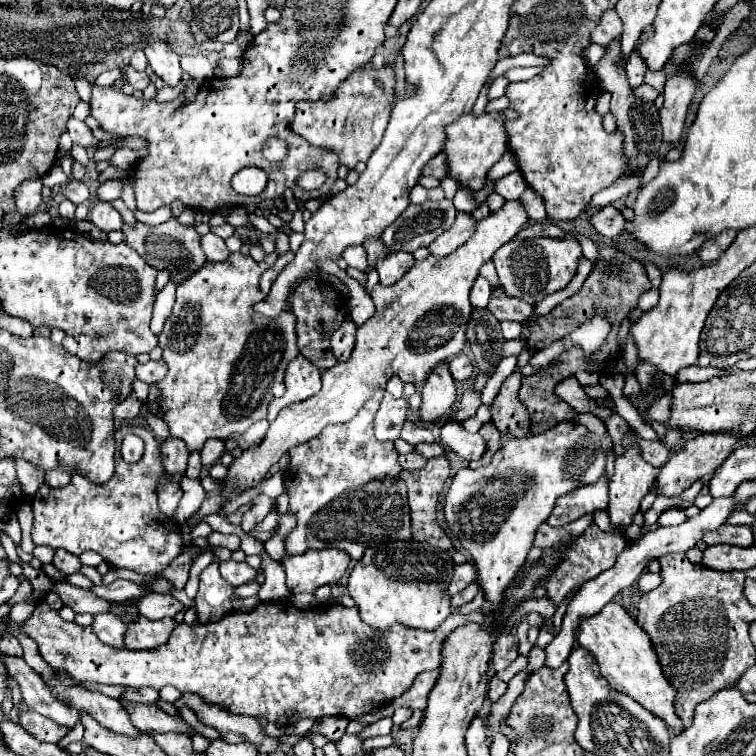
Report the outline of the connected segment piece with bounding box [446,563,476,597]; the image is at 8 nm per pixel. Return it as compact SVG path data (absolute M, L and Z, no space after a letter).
M464 563L464 565L458 565L456 569L454 569L454 577L452 577L452 581L450 581L450 585L448 585L448 589L446 589L446 595L456 595L456 593L460 593L468 583L472 583L476 577L474 577L474 565L470 565L470 563Z

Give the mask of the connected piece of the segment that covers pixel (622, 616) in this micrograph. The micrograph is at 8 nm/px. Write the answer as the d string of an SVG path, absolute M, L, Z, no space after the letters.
M612 601L612 603L604 605L604 609L600 613L580 619L576 639L578 639L580 647L588 649L596 657L602 677L610 683L612 689L626 693L628 697L638 701L644 709L648 709L650 713L660 717L672 729L674 735L678 735L682 731L682 723L674 713L676 691L672 685L668 685L666 677L662 675L660 663L656 659L654 647L652 647L646 631L638 627L638 623L628 615L628 611L620 603Z

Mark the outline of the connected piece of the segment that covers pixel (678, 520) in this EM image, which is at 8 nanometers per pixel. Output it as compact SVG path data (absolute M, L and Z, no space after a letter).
M672 508L666 510L660 515L658 523L661 526L679 525L684 521L684 519L687 519L687 516L684 514L682 509Z

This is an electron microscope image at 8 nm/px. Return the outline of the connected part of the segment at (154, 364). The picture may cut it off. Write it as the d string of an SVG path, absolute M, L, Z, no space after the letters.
M148 361L148 363L138 363L136 365L136 379L148 383L148 385L154 385L158 383L164 375L166 375L166 365L164 361Z

